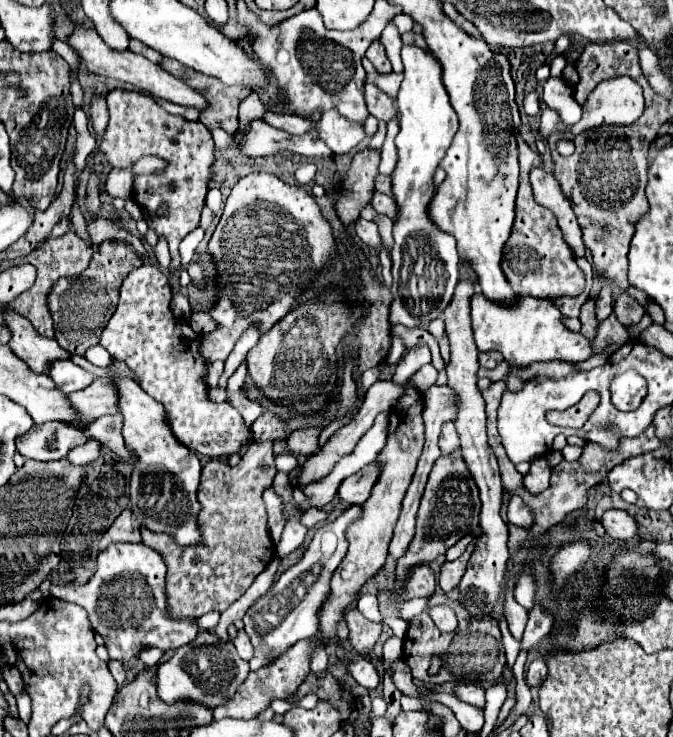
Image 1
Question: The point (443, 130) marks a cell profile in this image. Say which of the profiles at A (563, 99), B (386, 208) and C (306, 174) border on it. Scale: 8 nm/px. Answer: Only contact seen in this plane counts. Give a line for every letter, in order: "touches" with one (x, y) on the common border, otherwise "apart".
A: apart
B: touches (397, 206)
C: apart

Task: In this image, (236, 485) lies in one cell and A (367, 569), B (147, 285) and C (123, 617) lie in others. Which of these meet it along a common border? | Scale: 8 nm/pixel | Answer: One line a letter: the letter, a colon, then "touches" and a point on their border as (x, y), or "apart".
A: apart
B: touches (249, 440)
C: touches (165, 565)

